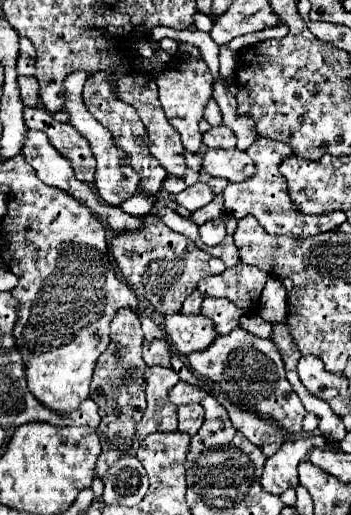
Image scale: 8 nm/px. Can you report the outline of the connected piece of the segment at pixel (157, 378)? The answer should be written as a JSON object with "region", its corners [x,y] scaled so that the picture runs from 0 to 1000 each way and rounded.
{"region":[[[425,711],[419,734],[419,792],[390,819],[385,850],[402,854],[430,839],[504,839],[504,788],[481,781],[476,761],[510,742],[504,722],[481,711]]]}

